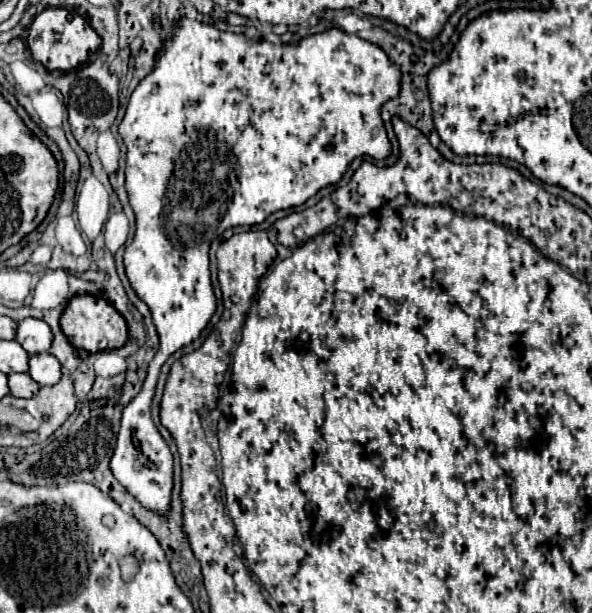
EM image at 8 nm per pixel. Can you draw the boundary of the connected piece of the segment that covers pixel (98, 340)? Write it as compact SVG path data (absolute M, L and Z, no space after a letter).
M82 294L82 296L74 296L68 306L62 312L60 318L60 328L64 332L64 336L70 340L70 344L76 350L84 350L88 354L96 354L96 352L104 352L104 350L114 350L114 348L122 348L128 340L128 328L124 318L116 312L116 308L112 304L108 304L104 298L98 296L90 296L90 294Z

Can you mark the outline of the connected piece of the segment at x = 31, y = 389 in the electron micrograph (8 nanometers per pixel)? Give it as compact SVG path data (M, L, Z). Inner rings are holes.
M26 372L24 374L10 374L8 386L10 386L10 394L16 398L32 398L40 390L40 386Z

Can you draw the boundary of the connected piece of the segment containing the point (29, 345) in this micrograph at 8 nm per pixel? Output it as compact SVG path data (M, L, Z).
M26 318L18 324L18 332L16 332L16 342L20 342L20 346L32 356L38 352L48 352L50 344L52 344L52 332L50 326L42 320L36 318Z

